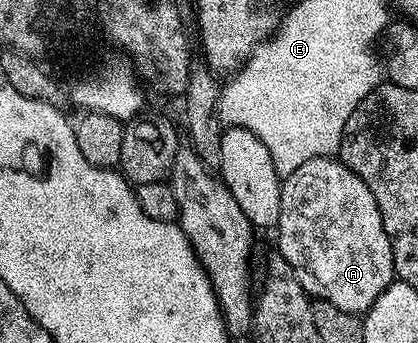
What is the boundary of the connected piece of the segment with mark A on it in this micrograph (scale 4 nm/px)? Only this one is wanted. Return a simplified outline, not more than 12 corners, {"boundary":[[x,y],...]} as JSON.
{"boundary":[[335,157],[282,178],[277,251],[366,314],[396,280],[373,191]]}

